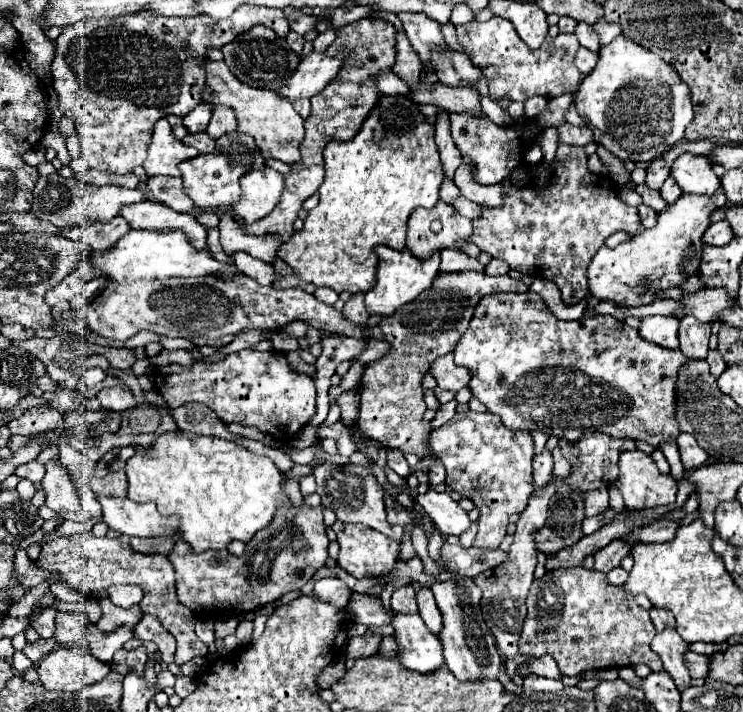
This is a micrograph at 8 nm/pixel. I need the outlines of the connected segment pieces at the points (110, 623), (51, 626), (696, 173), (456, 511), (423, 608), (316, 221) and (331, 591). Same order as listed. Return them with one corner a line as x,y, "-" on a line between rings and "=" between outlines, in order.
99,601
103,617
99,619
97,627
105,633
111,633
123,625
127,627
135,627
137,621
141,619
141,609
139,607
129,607
129,609
121,609
117,605
113,605
111,601
=
51,607
43,609
43,611
33,619
31,627
33,627
33,629
39,633
39,637
43,637
43,639
53,637
53,633
55,633
55,609
51,609
=
683,153
673,163
671,175
675,177
675,181
683,189
683,193
713,195
721,187
719,177
713,173
711,163
703,155
=
427,491
417,495
417,503
423,507
433,525
445,535
461,535
471,525
467,513
459,507
457,501
451,499
447,491
=
421,587
421,591
417,593
417,605
419,605
419,615
423,617
425,625
435,635
439,635
439,631
441,631
441,611
437,609
435,597
433,597
429,587
=
385,95
373,113
369,113
357,137
351,141
331,141
325,147
323,157
325,181
319,187
319,205
309,211
305,227
279,245
277,257
281,257
297,277
313,283
315,287
331,287
337,293
367,293
375,285
377,255
373,247
387,245
403,249
411,211
417,207
433,209
439,201
439,185
445,175
435,145
435,127
417,111
417,103
=
319,579
315,583
315,589
313,593
323,599
323,601
329,601
331,605
337,605
337,607
347,607
349,599
351,599
351,589
341,581
341,579

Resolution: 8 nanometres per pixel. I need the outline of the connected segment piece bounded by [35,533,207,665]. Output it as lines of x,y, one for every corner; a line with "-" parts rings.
93,533
57,537
41,545
41,555
35,561
39,569
55,573
59,581
81,591
87,599
105,599
107,589
115,583
135,583
145,591
145,600
140,608
143,613
155,615
161,625
177,639
175,663
183,665
193,657
205,657
207,645
195,635
195,615
191,609
181,605
175,597
175,571
165,555
141,555
131,549
129,543
109,537
95,537

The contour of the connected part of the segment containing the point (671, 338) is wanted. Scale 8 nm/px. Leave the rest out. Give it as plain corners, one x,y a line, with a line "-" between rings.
655,315
655,317
643,317
641,319
639,333
649,343
655,343
655,345
661,345
667,349
677,349
679,347
677,327
679,327
679,321
675,317

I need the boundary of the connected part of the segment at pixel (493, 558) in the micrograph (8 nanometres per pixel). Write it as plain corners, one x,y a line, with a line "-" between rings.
443,543
441,547
441,559
443,563
459,573
459,575
469,575
469,577
477,577
479,573
497,567
499,563
503,563
503,559
507,557
507,553
503,553
501,549
495,551
487,551
487,549
477,549
477,547
461,547
461,545
449,545

